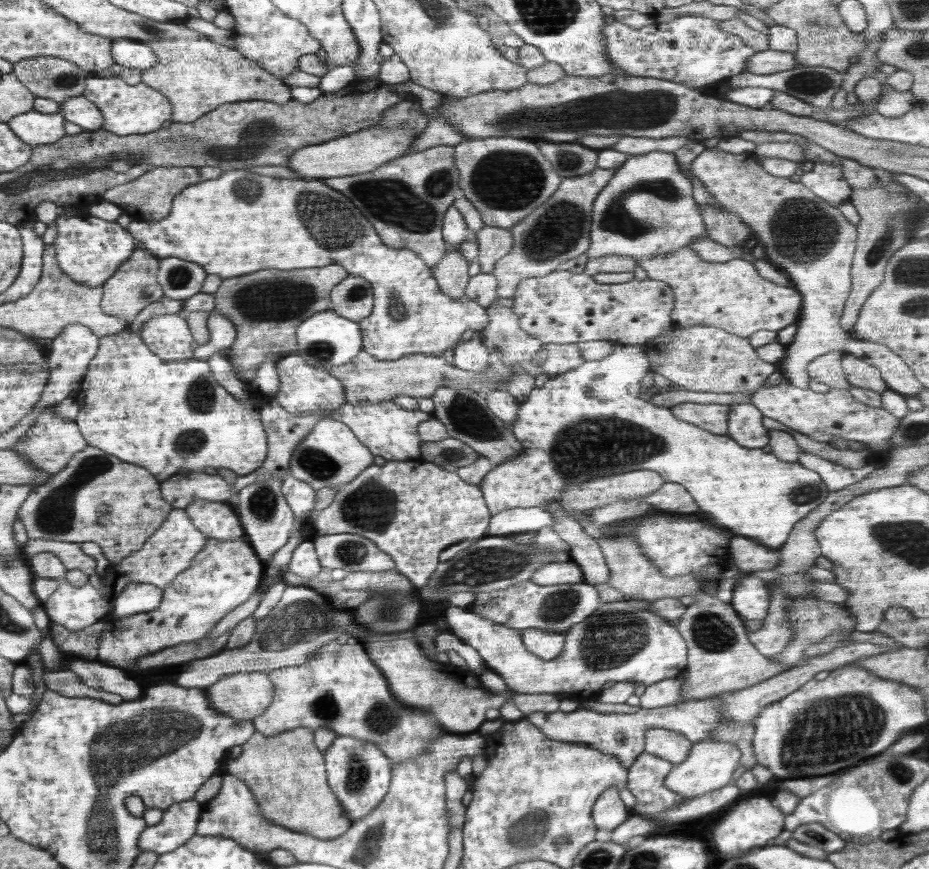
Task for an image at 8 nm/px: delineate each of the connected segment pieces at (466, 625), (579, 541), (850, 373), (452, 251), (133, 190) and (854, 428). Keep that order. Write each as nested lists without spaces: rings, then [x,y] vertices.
[[[634,600],[602,603],[586,620],[572,625],[566,632],[566,640],[562,652],[550,660],[542,660],[534,656],[522,644],[521,631],[496,624],[480,614],[470,612],[466,607],[448,607],[442,615],[448,622],[449,632],[457,636],[464,644],[470,644],[478,651],[485,665],[494,673],[499,674],[508,689],[521,694],[575,694],[597,695],[604,684],[623,681],[640,682],[649,685],[682,675],[687,666],[687,644],[677,626],[662,620],[656,614],[641,608]]]
[[[558,501],[546,503],[543,506],[552,512],[554,530],[556,534],[568,546],[570,546],[570,560],[580,565],[583,582],[597,586],[602,583],[608,584],[610,570],[606,566],[606,560],[598,546],[598,542],[579,525],[579,522],[564,513],[563,506]]]
[[[852,354],[842,357],[841,368],[852,386],[875,390],[880,395],[886,391],[887,384],[881,378],[881,373],[870,363]]]
[[[458,246],[449,247],[442,259],[433,268],[433,276],[442,292],[454,299],[465,294],[470,265],[458,251]]]
[[[160,166],[160,168],[154,168],[154,170],[146,172],[146,174],[143,174],[132,182],[119,184],[118,186],[114,186],[114,188],[110,188],[110,190],[106,190],[102,199],[118,204],[125,213],[130,215],[132,221],[143,221],[146,223],[159,222],[170,214],[173,199],[178,197],[178,194],[184,188],[188,188],[199,182],[218,178],[222,172],[223,170],[216,166]]]
[[[792,383],[778,386],[761,386],[750,398],[751,403],[760,410],[764,417],[777,420],[786,426],[810,436],[816,442],[832,444],[832,440],[840,438],[850,444],[866,443],[872,451],[883,453],[890,451],[888,439],[900,425],[896,418],[882,407],[868,406],[852,397],[849,389],[830,389],[828,392],[817,393],[812,389],[801,389]]]

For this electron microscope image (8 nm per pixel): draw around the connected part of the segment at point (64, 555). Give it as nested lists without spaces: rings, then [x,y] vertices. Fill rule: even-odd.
[[[30,540],[24,546],[26,558],[30,559],[34,555],[48,551],[54,552],[61,558],[61,561],[69,570],[81,570],[87,575],[91,575],[96,568],[96,559],[86,555],[81,549],[82,543],[60,542],[57,540]]]

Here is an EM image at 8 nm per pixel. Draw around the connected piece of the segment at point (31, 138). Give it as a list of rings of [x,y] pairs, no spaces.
[[[30,110],[24,114],[16,114],[8,123],[14,134],[19,135],[26,143],[35,147],[52,144],[66,135],[64,120],[65,118],[60,112],[44,114]]]

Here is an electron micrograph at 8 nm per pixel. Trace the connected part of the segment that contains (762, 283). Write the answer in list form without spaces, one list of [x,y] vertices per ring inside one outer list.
[[[686,247],[637,262],[637,266],[647,273],[647,279],[667,282],[674,292],[674,309],[670,315],[674,324],[679,324],[680,327],[697,324],[715,326],[739,338],[749,339],[759,331],[774,331],[777,334],[785,326],[799,320],[802,295],[794,289],[794,286],[780,286],[763,278],[756,271],[754,264],[744,259],[710,263],[703,262],[699,257],[694,250]]]

